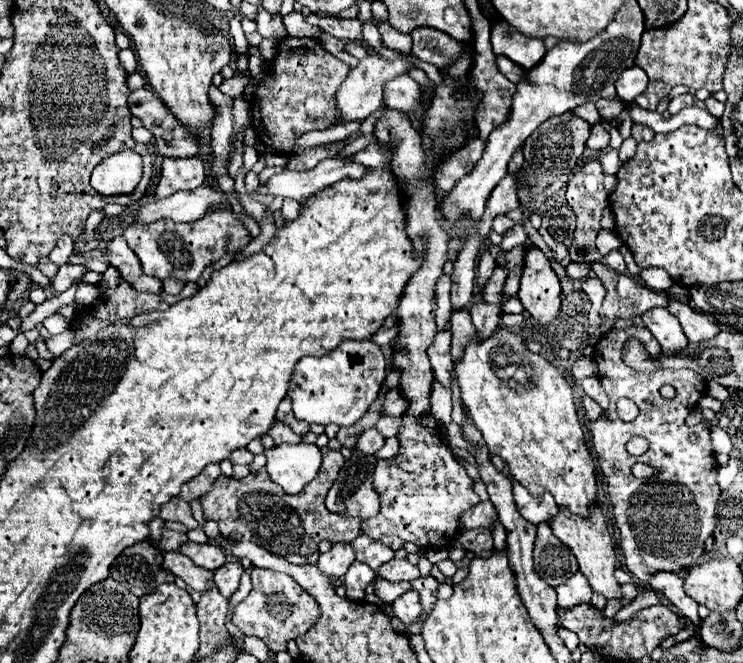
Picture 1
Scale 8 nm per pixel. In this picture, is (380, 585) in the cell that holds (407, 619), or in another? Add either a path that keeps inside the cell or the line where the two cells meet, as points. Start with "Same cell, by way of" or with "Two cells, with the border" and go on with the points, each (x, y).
Two cells, with the border (390, 603), (393, 603), (399, 596), (401, 596), (401, 594), (404, 594), (405, 592), (408, 592), (412, 589)

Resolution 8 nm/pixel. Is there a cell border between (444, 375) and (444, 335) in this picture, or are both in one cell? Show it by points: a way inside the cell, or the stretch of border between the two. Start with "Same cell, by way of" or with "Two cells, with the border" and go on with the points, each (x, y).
Same cell, by way of (433, 355)

